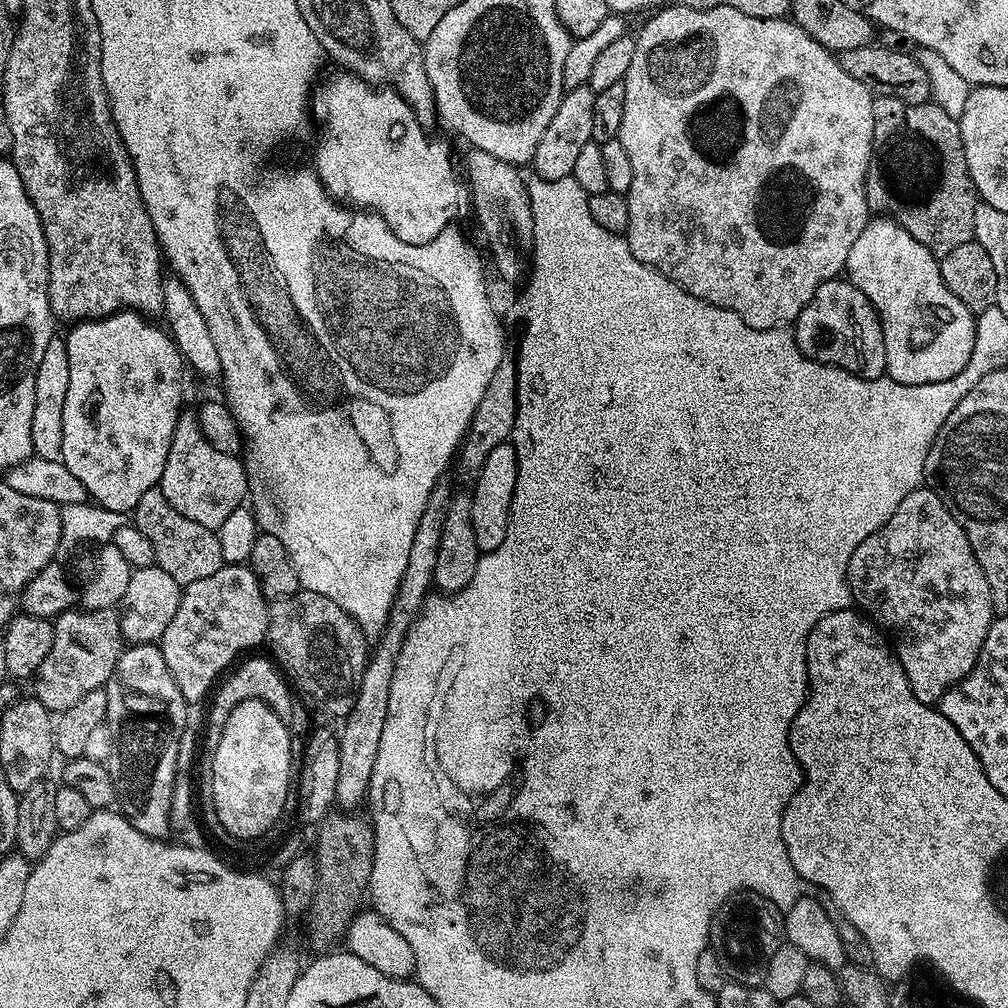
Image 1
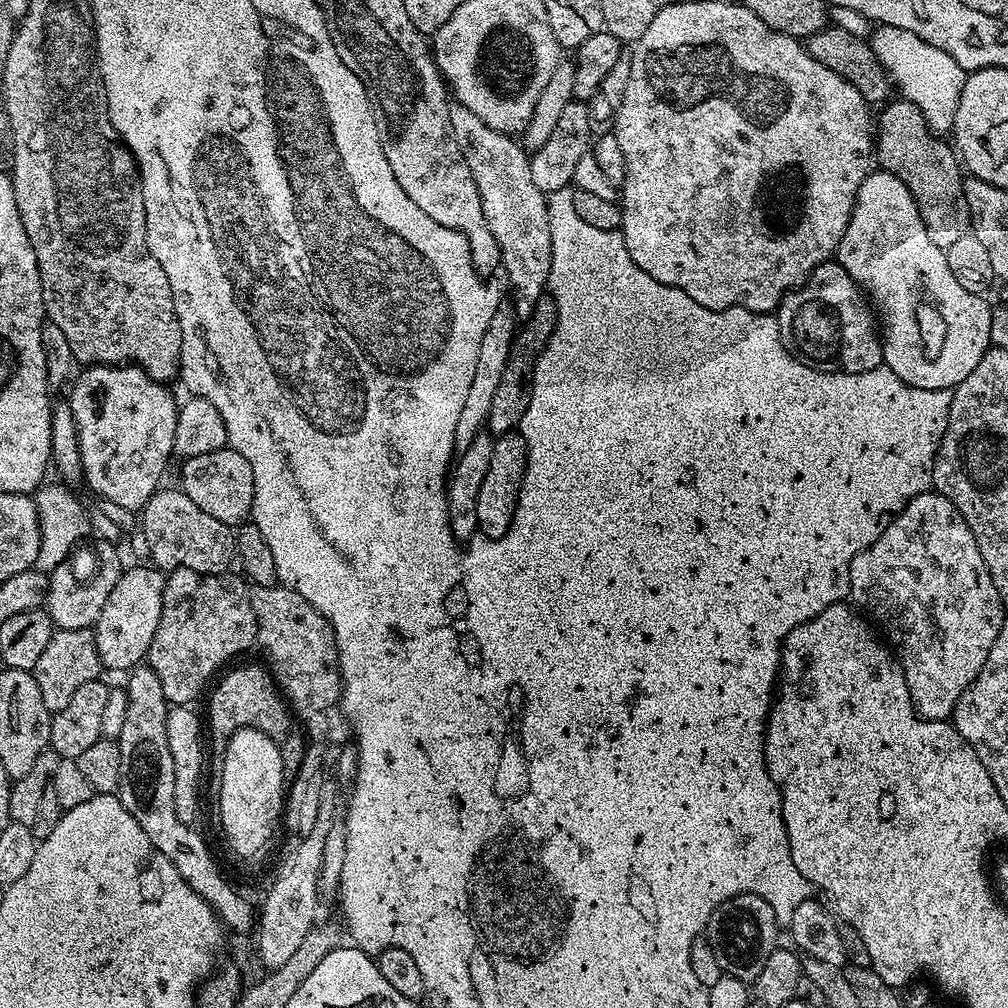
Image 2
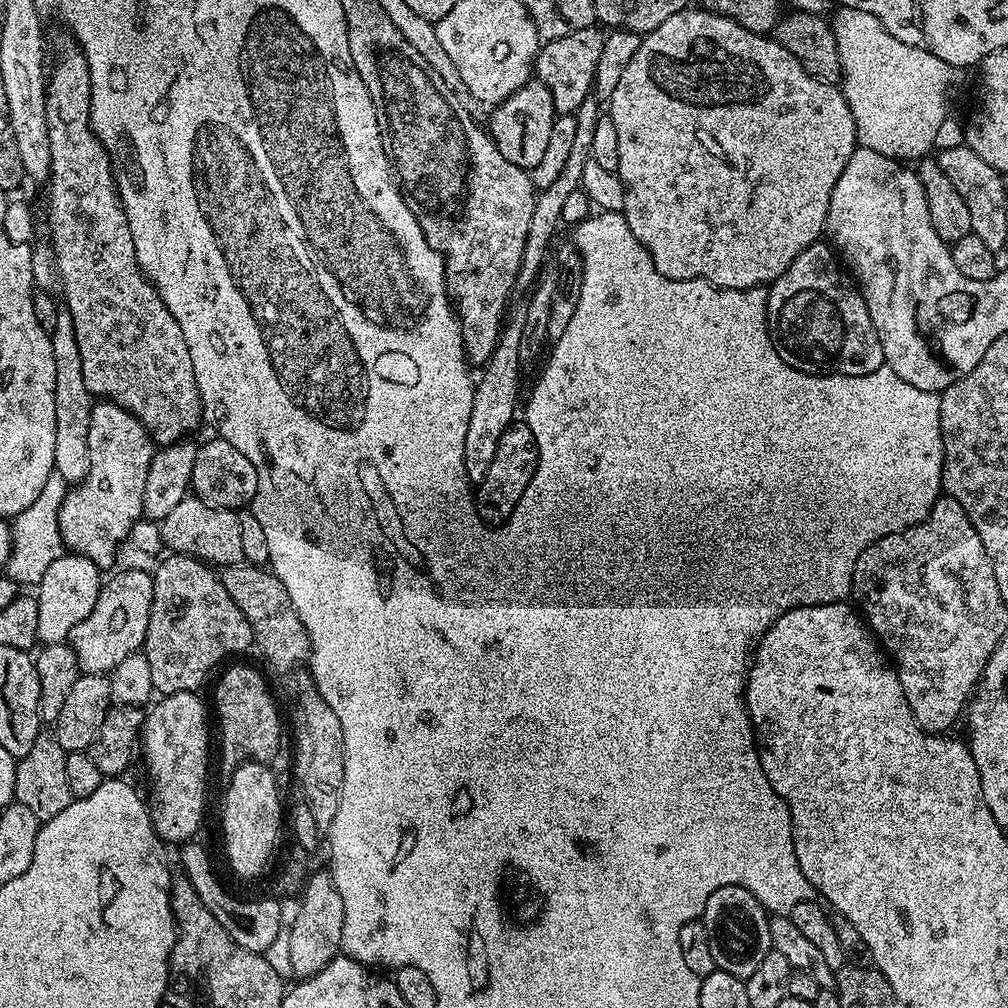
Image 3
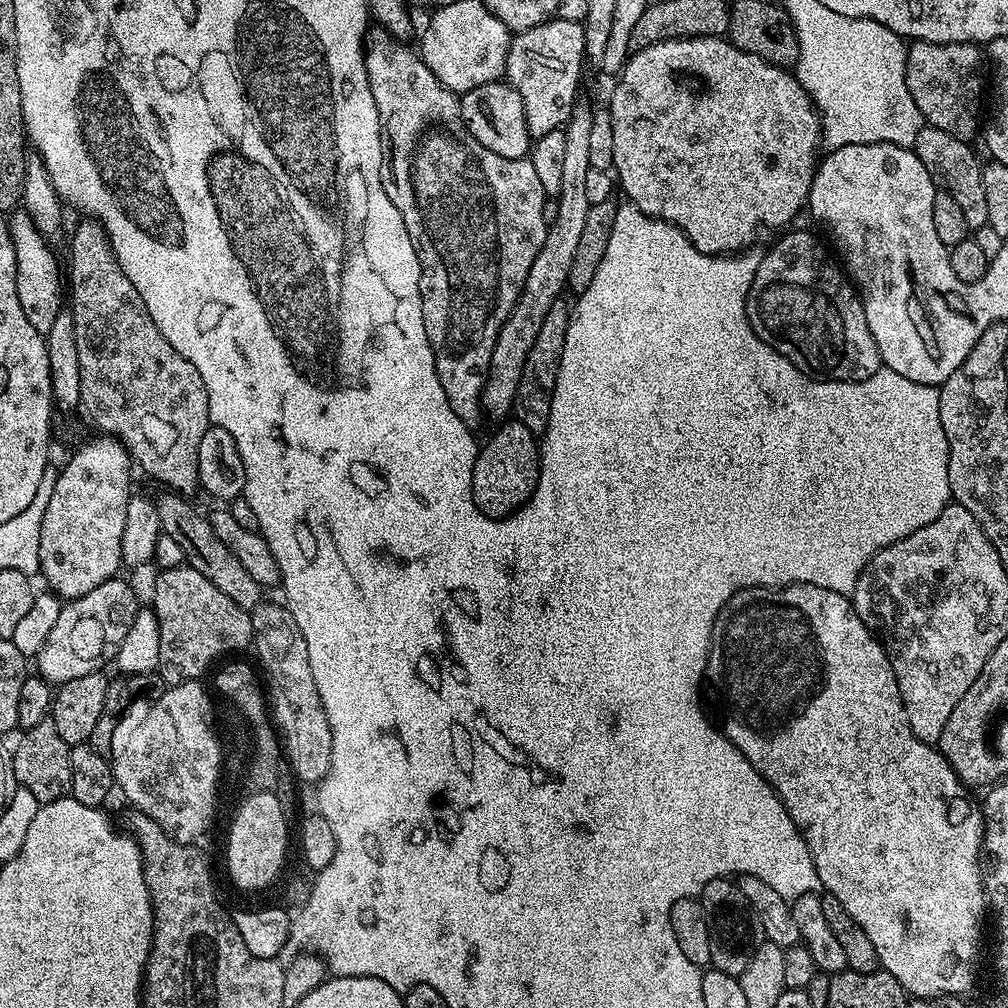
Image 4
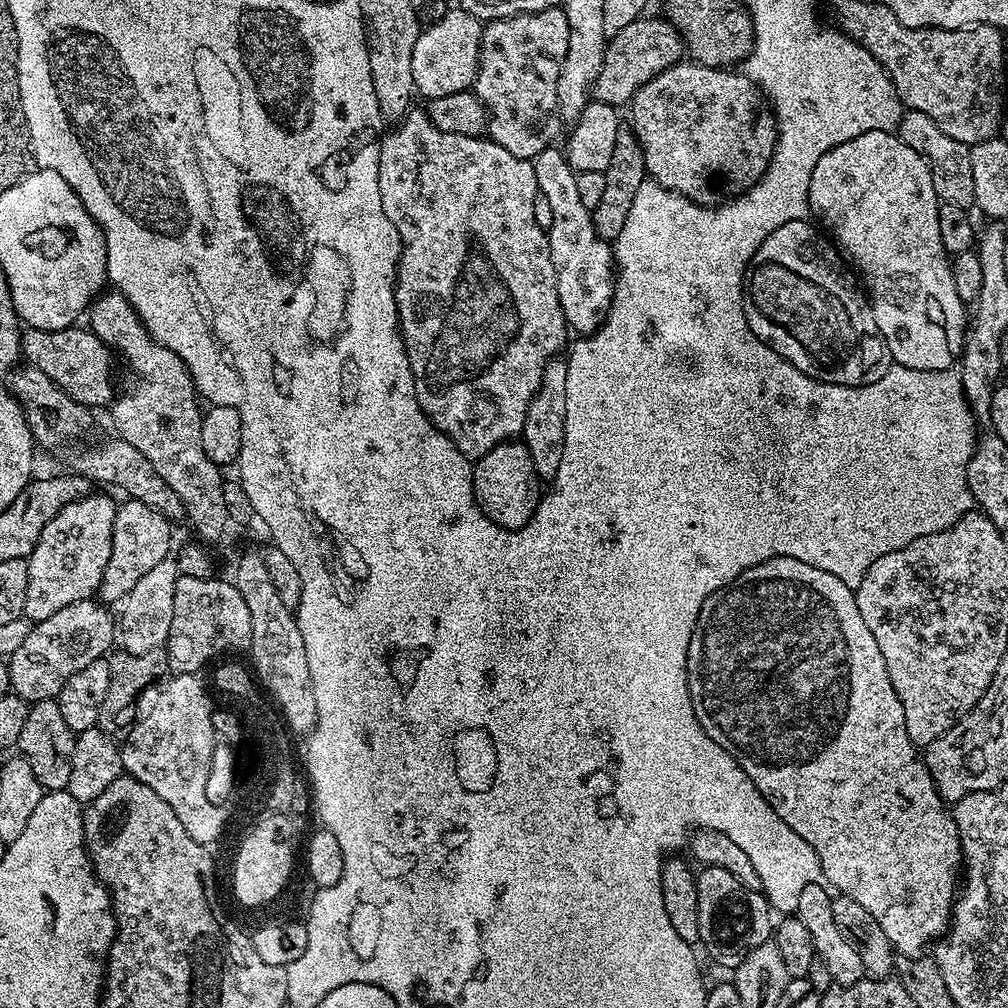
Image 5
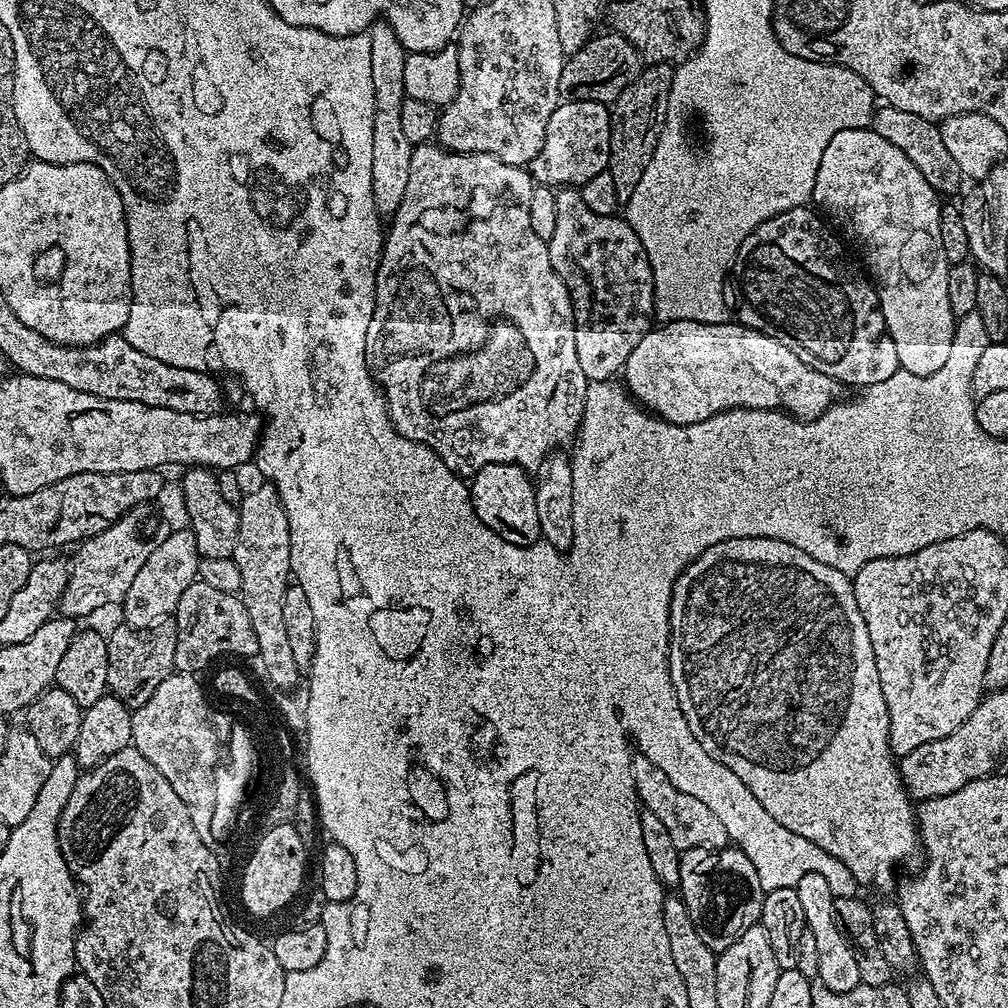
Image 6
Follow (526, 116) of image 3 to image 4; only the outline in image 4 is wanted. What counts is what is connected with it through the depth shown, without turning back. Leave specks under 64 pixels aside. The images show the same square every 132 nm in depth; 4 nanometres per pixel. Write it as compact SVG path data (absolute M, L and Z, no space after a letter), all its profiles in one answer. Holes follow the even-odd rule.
M507 82L483 84L459 97L460 113L466 130L486 150L502 154L502 158L525 159L530 152L530 137L526 126L526 110L518 90Z

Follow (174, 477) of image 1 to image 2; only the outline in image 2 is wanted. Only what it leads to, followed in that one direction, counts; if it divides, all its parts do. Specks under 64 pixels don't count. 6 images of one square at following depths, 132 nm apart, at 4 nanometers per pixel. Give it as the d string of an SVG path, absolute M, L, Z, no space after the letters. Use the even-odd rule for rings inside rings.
M219 448L210 454L189 456L180 468L179 487L198 506L198 510L206 510L210 518L218 518L218 522L229 526L239 526L251 517L254 502L254 470L250 470L250 462L242 458L234 449Z

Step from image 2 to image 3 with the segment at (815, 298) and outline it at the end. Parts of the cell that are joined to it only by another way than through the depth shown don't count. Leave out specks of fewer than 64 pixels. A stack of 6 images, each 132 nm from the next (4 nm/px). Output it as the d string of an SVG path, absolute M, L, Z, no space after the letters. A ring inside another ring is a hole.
M827 243L806 246L806 250L786 266L784 273L772 281L767 294L768 333L774 342L774 350L778 350L782 362L794 366L794 370L830 376L857 376L885 367L882 342L874 330L874 322L870 322L864 296Z

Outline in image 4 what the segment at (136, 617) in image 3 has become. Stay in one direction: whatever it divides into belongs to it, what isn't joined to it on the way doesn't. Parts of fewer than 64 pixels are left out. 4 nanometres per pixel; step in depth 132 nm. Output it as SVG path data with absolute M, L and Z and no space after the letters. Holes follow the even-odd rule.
M113 578L102 582L102 586L94 586L90 594L82 594L82 598L67 601L61 607L58 620L51 627L50 636L46 638L45 645L34 657L35 671L43 680L47 680L53 686L59 686L74 678L82 678L82 674L101 671L105 667L103 664L111 665L115 661L122 646L122 638L126 638L126 630L130 630L130 622L134 622L138 611L135 590L120 579Z

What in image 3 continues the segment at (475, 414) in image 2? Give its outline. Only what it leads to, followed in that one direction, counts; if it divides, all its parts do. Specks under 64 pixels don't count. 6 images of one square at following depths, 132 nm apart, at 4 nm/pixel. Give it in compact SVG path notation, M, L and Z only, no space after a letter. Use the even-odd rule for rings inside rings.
M592 98L582 102L582 106L574 114L578 122L578 130L574 137L574 146L570 150L570 159L566 162L561 173L558 174L558 179L551 186L539 189L536 193L534 215L530 218L530 234L526 236L526 250L522 252L522 262L518 266L518 278L515 287L517 293L524 291L527 293L539 279L546 266L544 255L547 254L548 246L556 236L556 227L561 227L562 224L562 206L570 198L570 194L581 191L582 170L586 166L586 162L592 158L594 126L600 121L602 115L602 108L599 106L601 107Z

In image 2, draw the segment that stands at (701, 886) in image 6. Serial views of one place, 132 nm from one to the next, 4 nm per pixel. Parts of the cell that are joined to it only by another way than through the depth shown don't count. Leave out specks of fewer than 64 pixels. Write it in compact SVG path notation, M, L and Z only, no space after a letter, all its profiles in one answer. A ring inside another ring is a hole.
M755 892L734 894L729 900L718 905L714 910L714 914L708 920L706 938L714 950L714 958L718 958L718 966L721 973L745 982L756 980L762 970L762 966L766 966L766 958L770 958L770 954L778 946L775 934L768 932L775 926L776 920L778 921L777 909L772 908L770 902L758 898Z

